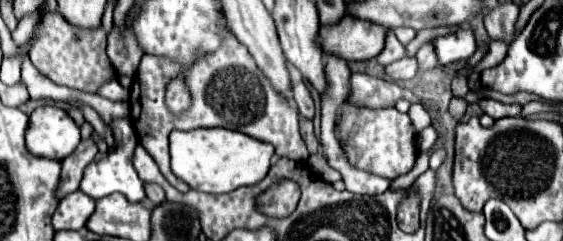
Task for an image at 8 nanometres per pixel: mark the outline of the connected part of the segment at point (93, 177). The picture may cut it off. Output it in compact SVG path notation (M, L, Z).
M116 118L110 124L112 134L116 138L116 146L112 152L108 152L106 156L98 154L84 170L84 178L80 182L80 190L88 196L92 196L94 200L100 200L104 196L110 196L114 192L124 194L130 202L142 202L146 198L146 190L144 190L144 180L140 180L134 164L132 164L132 156L136 150L136 140L134 140L134 128L130 128L130 120L128 118Z

